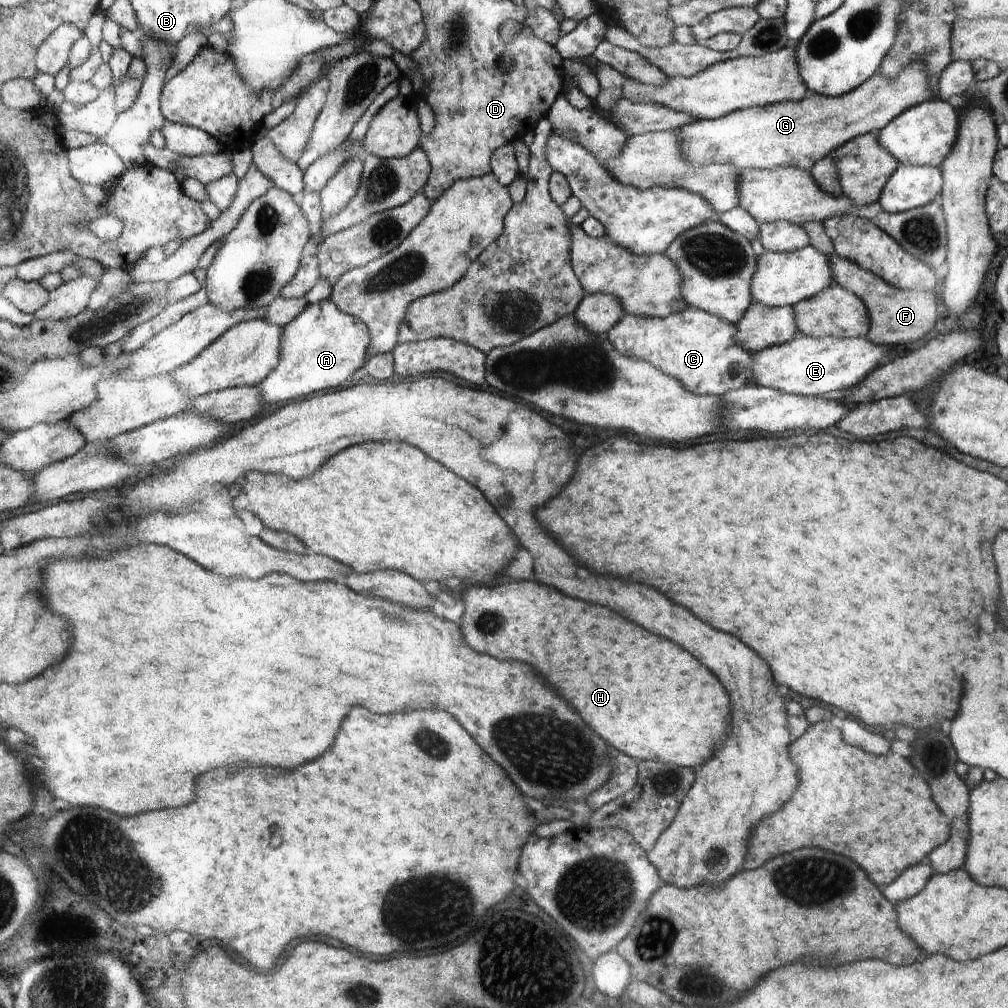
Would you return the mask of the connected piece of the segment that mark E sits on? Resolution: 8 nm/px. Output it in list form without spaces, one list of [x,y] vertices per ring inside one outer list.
[[[796,332],[790,341],[759,350],[752,357],[751,376],[759,387],[805,397],[822,396],[824,392],[846,390],[858,385],[878,367],[878,361],[890,347],[870,342],[867,337],[814,338]]]

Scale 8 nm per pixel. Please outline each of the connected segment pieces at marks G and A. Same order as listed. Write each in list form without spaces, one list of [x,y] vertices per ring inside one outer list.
[[[917,61],[899,74],[898,78],[887,79],[876,72],[868,81],[864,81],[850,93],[837,97],[827,97],[809,92],[802,101],[782,101],[775,105],[763,107],[746,107],[732,111],[717,119],[696,119],[674,131],[683,139],[681,154],[685,162],[692,166],[711,165],[712,163],[733,164],[740,169],[783,169],[786,167],[799,168],[810,172],[820,160],[834,153],[839,146],[844,146],[853,138],[876,133],[895,118],[924,101],[934,99],[927,83],[927,74],[923,65]]]
[[[330,299],[308,303],[306,308],[283,327],[282,360],[257,386],[266,404],[286,402],[340,386],[368,360],[371,333],[359,319],[344,313]]]

